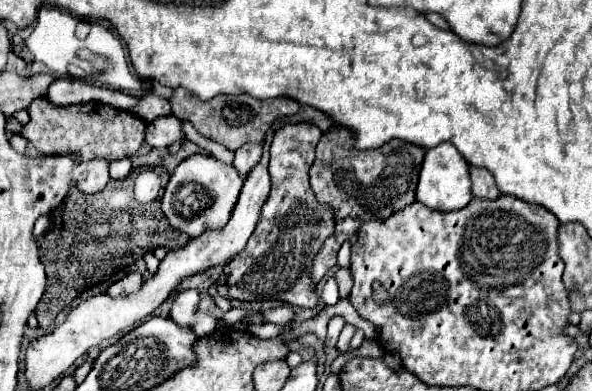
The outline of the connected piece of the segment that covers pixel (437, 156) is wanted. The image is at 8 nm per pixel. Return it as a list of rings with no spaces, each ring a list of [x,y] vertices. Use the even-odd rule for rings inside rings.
[[[441,143],[425,153],[423,169],[417,185],[417,201],[435,209],[435,211],[457,211],[463,209],[471,201],[471,177],[469,163],[451,143]]]

